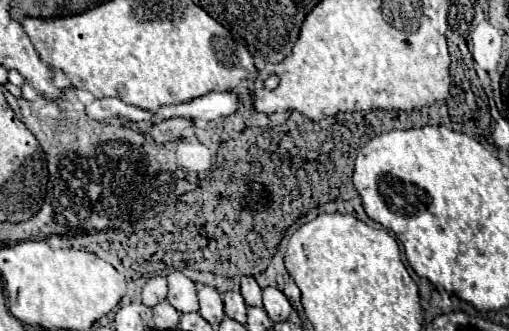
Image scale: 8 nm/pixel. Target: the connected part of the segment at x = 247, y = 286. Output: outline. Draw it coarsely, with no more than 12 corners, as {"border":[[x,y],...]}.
{"border":[[242,277],[244,301],[262,307],[262,289],[254,277]]}

